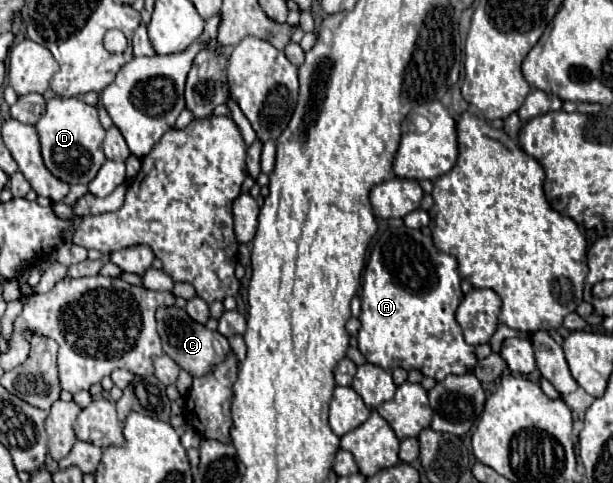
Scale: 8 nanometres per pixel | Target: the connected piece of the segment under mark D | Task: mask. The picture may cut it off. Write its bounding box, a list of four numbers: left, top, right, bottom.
[35,98,105,184]

